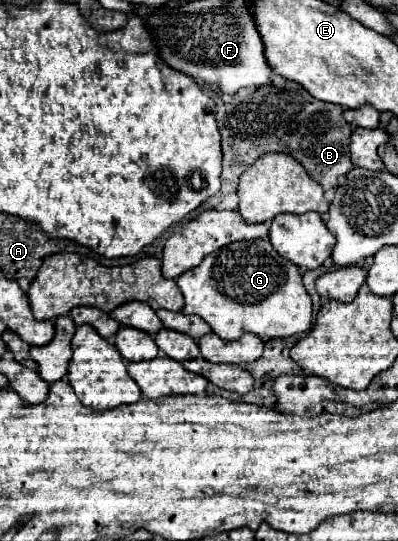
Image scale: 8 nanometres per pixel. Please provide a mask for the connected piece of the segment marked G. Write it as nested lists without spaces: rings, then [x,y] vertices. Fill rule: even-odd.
[[[270,240],[232,242],[208,254],[196,268],[176,280],[186,298],[184,314],[204,318],[222,340],[236,340],[246,332],[260,338],[304,334],[312,326],[312,300],[304,290],[300,270],[276,256]]]

